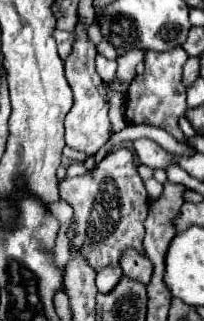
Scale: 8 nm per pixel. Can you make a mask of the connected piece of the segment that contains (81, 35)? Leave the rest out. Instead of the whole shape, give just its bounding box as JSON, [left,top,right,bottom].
[65,20,111,156]

